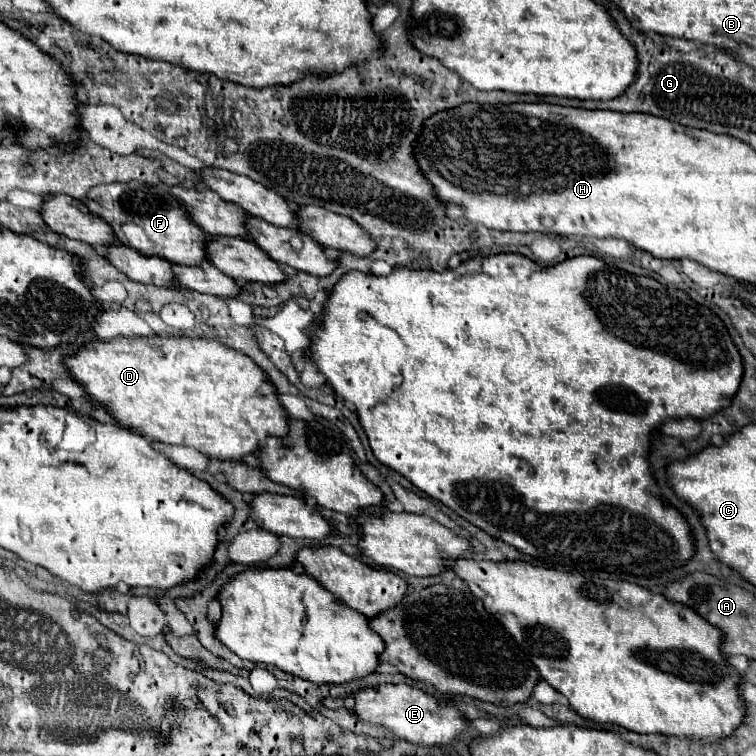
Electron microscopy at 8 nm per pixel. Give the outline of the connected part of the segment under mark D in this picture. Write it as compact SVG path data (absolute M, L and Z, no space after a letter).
M146 336L146 338L114 338L110 342L104 340L94 340L88 342L84 346L80 346L80 350L76 354L66 356L64 360L70 376L84 388L86 398L96 406L96 408L104 408L120 426L138 432L150 440L158 440L164 444L172 444L172 446L192 446L198 452L202 452L208 458L218 458L218 460L238 460L246 454L254 454L258 446L264 446L268 436L286 436L288 432L288 416L284 412L284 408L278 404L276 400L276 390L268 384L266 374L242 352L226 348L224 344L218 344L216 340L206 340L206 338L174 338L174 336Z

